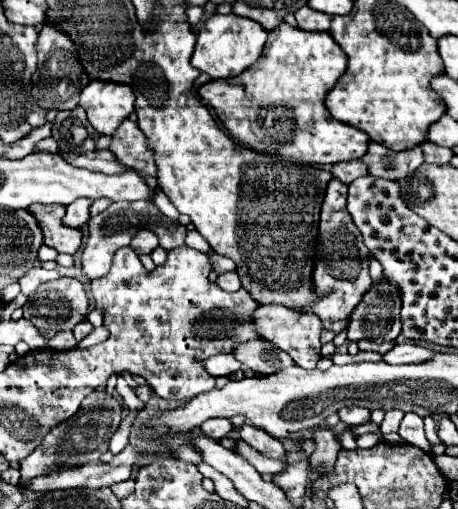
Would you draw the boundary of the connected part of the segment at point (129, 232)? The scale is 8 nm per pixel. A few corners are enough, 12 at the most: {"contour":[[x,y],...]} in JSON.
{"contour":[[112,203],[88,221],[82,273],[110,271],[114,253],[142,227],[166,251],[184,245],[186,227],[154,203]]}

